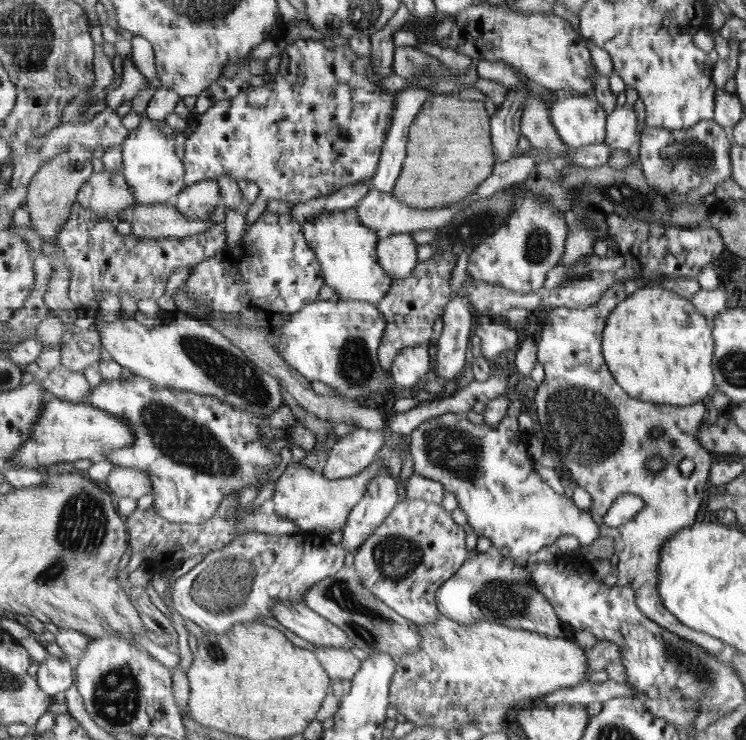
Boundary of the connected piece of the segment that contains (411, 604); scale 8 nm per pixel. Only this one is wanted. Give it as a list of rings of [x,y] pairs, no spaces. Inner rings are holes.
[[[403,498],[389,513],[383,524],[359,547],[354,566],[363,584],[385,604],[401,616],[419,626],[436,623],[441,615],[436,601],[437,591],[447,580],[453,578],[469,558],[465,549],[465,528],[453,520],[450,512],[439,503],[421,499]]]

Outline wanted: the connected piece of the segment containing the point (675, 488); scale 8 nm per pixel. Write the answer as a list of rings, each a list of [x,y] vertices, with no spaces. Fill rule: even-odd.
[[[623,283],[613,284],[609,290],[605,290],[605,296],[593,304],[593,306],[569,308],[552,307],[544,309],[538,314],[538,333],[536,342],[539,344],[539,362],[545,364],[547,378],[541,384],[537,396],[535,396],[535,406],[537,406],[537,418],[545,430],[545,436],[549,440],[547,449],[552,452],[557,461],[564,463],[571,472],[572,479],[577,486],[584,488],[592,499],[592,504],[588,508],[593,514],[593,518],[601,525],[602,536],[609,536],[614,541],[615,553],[618,556],[617,576],[631,578],[630,586],[637,592],[637,606],[648,616],[661,624],[665,630],[669,630],[699,648],[703,648],[711,656],[719,656],[723,650],[724,642],[707,636],[703,632],[697,632],[683,624],[665,604],[659,592],[659,561],[661,561],[661,547],[665,547],[665,542],[677,531],[693,525],[693,518],[699,510],[699,504],[703,500],[705,484],[707,484],[707,474],[712,467],[714,457],[707,450],[697,444],[697,424],[701,422],[703,414],[706,414],[707,408],[703,408],[703,402],[695,403],[689,406],[681,407],[671,404],[655,404],[655,402],[645,402],[631,398],[619,384],[616,377],[613,376],[603,354],[603,339],[608,318],[612,315],[615,307],[628,297]],[[653,428],[662,428],[663,440],[672,440],[671,442],[653,442],[651,430]],[[655,455],[663,455],[667,459],[665,468],[661,473],[655,475],[649,470],[649,459]],[[690,458],[693,461],[692,473],[685,476],[679,468],[679,464]],[[624,494],[635,494],[645,500],[645,508],[642,514],[635,515],[625,524],[613,528],[605,524],[605,516],[611,505]]]

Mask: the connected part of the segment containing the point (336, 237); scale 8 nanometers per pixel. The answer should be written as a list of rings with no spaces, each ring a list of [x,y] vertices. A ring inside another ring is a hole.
[[[356,208],[320,214],[304,226],[305,239],[316,253],[322,276],[327,286],[333,288],[336,298],[377,304],[389,294],[394,278],[380,264],[377,249],[380,239],[372,229],[361,224]]]

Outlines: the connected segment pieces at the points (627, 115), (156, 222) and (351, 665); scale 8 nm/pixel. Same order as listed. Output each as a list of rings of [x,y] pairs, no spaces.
[[[633,105],[617,106],[617,110],[608,115],[607,138],[605,144],[611,148],[627,150],[639,144],[639,120]]]
[[[137,205],[127,208],[122,216],[120,222],[129,223],[132,228],[132,233],[141,238],[187,238],[195,234],[206,232],[210,226],[215,225],[209,218],[207,220],[195,221],[185,219],[181,213],[174,208],[173,205]]]
[[[318,647],[316,654],[333,681],[351,683],[363,665],[363,655],[352,647]]]

